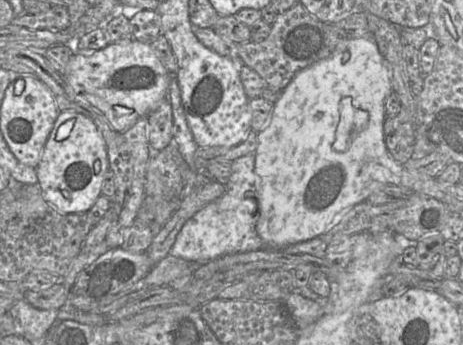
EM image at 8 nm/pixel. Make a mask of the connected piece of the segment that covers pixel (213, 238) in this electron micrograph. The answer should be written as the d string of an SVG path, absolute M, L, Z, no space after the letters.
M255 155L233 160L231 176L221 197L199 209L179 231L170 254L193 263L206 263L223 255L270 248L256 231L259 194L255 174Z

